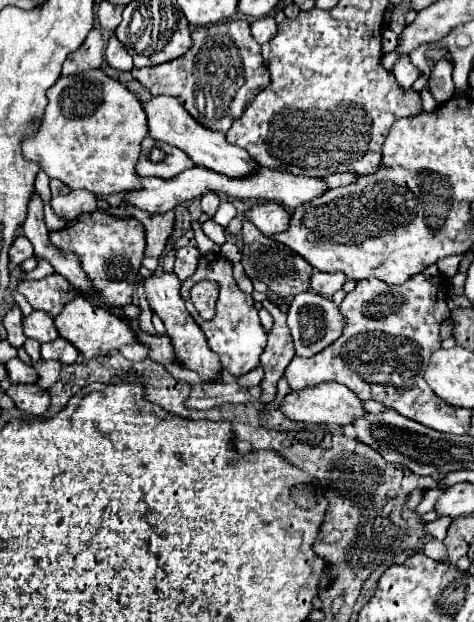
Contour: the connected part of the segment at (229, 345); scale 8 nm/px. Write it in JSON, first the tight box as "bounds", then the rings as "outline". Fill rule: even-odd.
{"bounds":[181,254,267,376],"outline":[[[205,254],[205,256],[201,256],[199,266],[197,266],[197,272],[191,278],[187,278],[187,282],[183,282],[181,296],[187,302],[189,314],[195,318],[195,322],[199,324],[199,328],[203,330],[203,334],[207,336],[209,348],[215,354],[219,354],[219,360],[221,360],[221,368],[223,370],[227,370],[233,376],[243,376],[249,370],[253,370],[253,368],[259,366],[259,356],[265,350],[267,332],[263,330],[263,326],[259,322],[259,314],[257,314],[257,308],[255,308],[253,298],[249,294],[243,294],[237,288],[237,282],[233,278],[233,266],[231,266],[231,262],[225,256],[221,256],[221,254]],[[199,280],[215,280],[219,284],[219,288],[221,288],[219,300],[217,300],[217,314],[215,314],[215,318],[211,322],[203,320],[197,314],[193,302],[189,300],[189,292],[191,292],[191,288]]]}

